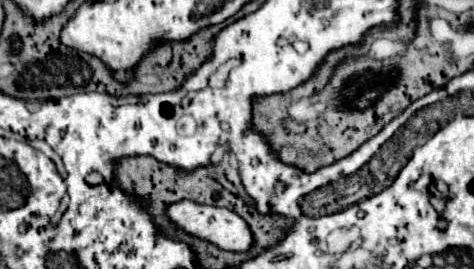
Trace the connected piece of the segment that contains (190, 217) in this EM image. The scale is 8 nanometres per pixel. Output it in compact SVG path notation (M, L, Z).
M178 200L174 204L170 204L166 208L166 216L170 222L174 222L182 232L196 236L200 240L212 242L214 246L222 248L222 250L230 250L230 252L248 252L254 244L254 236L246 224L246 220L242 220L238 214L234 214L228 208L218 208L218 206L206 206L206 204L198 204L192 200Z

